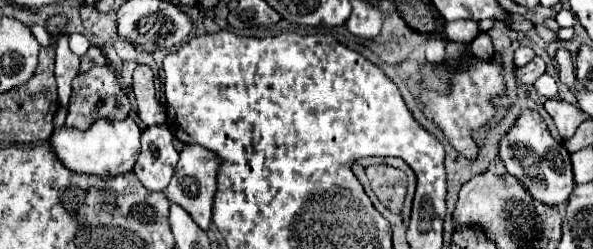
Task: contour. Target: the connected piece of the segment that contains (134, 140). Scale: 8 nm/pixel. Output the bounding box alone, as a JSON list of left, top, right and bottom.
[49,118,141,176]

